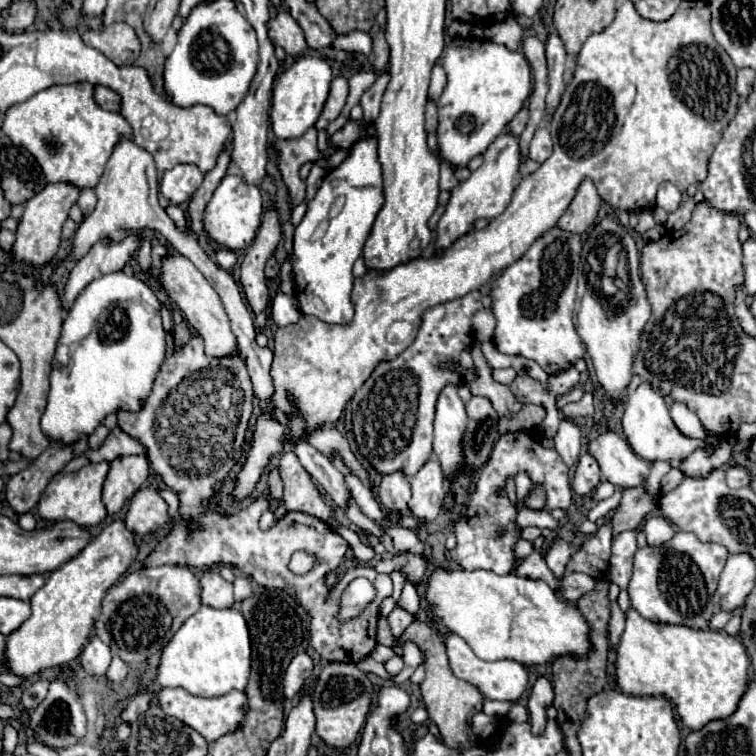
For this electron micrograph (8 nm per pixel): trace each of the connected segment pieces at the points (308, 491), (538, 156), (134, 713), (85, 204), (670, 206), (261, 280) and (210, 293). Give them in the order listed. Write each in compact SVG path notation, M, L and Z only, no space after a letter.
M285 449L281 453L279 461L281 479L285 485L283 501L287 511L301 511L307 515L313 515L329 525L339 525L333 513L333 507L325 503L325 499L319 495L311 475L301 467L299 459L291 449Z
M539 127L533 135L533 141L529 145L529 157L537 163L543 163L549 155L553 153L553 141L551 141L551 135L545 127Z
M151 689L141 691L139 695L135 695L135 697L129 701L129 705L123 709L119 721L131 725L141 713L145 713L145 711L149 709L149 701L151 701L151 697L153 697L153 691L151 691Z
M83 189L83 191L81 191L81 197L79 197L79 201L77 201L77 205L81 207L83 215L87 217L87 215L95 209L95 205L97 205L95 191L93 191L93 189Z
M663 183L659 187L659 193L657 193L657 207L665 209L667 213L673 213L673 211L677 211L681 199L683 199L683 195L681 195L681 191L675 185Z
M271 205L265 211L261 229L259 229L257 237L253 239L253 245L249 247L249 251L245 253L245 259L241 263L241 279L239 281L243 285L245 297L247 297L255 315L265 311L267 301L269 301L267 279L265 279L263 269L265 269L265 263L273 255L279 241L281 241L281 227L279 227L277 211Z
M183 255L167 257L165 263L163 263L163 271L153 269L153 273L159 273L161 287L167 291L171 301L175 301L175 305L181 309L187 323L195 331L199 331L199 335L205 341L205 353L209 357L239 355L239 343L237 343L237 337L231 329L231 321L225 313L225 307L223 307L223 301L221 301L219 293L209 285L209 281L203 277L203 273L199 273L199 269L189 259L185 259Z

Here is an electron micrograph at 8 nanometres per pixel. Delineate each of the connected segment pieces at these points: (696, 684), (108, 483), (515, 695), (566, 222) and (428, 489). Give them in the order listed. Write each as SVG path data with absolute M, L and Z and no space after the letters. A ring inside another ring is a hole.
M635 609L627 613L627 627L621 635L621 645L617 651L617 683L623 693L629 695L663 695L677 705L677 713L681 723L687 729L703 729L707 721L715 721L719 717L729 717L735 713L735 705L739 705L739 697L743 697L747 689L749 673L749 657L743 643L725 631L697 631L683 625L657 625L643 619Z
M143 455L117 457L111 463L109 475L103 485L103 503L109 515L121 511L121 507L133 497L133 493L145 483L149 475L149 463Z
M451 635L445 639L445 645L447 645L447 655L449 655L449 665L451 665L451 671L475 685L479 689L479 693L485 697L485 699L491 699L491 701L511 701L515 703L527 689L527 671L523 665L519 665L517 661L483 661L479 659L473 649L459 637L459 635Z
M585 179L577 189L577 195L573 197L569 209L559 219L557 227L571 233L585 233L595 223L599 207L601 207L601 197L597 195L595 185L589 179Z
M429 459L415 477L411 477L413 497L409 501L411 513L421 521L433 521L441 511L441 501L447 493L445 473L437 459Z

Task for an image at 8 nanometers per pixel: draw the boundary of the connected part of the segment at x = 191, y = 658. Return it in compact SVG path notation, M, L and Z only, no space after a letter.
M201 605L173 635L165 645L159 667L157 667L157 685L161 687L181 687L197 697L219 697L231 689L245 691L251 669L251 643L249 629L241 611L237 609L215 609Z

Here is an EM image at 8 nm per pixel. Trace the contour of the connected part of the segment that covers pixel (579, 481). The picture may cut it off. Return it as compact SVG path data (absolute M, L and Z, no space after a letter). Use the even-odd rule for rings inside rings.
M583 453L581 459L579 459L579 463L577 463L573 481L571 481L573 491L577 495L589 495L589 493L595 491L595 487L599 483L601 483L601 473L599 473L597 461L589 453Z

